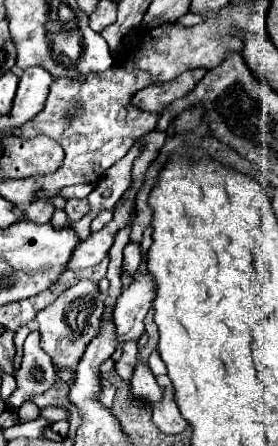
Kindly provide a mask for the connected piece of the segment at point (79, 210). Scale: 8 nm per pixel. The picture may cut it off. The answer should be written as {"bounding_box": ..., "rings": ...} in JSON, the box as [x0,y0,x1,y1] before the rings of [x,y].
{"bounding_box":[65,199,89,221],"rings":[[[69,199],[65,211],[67,211],[67,215],[69,215],[69,221],[77,221],[77,219],[81,219],[81,217],[89,211],[87,199]]]}

